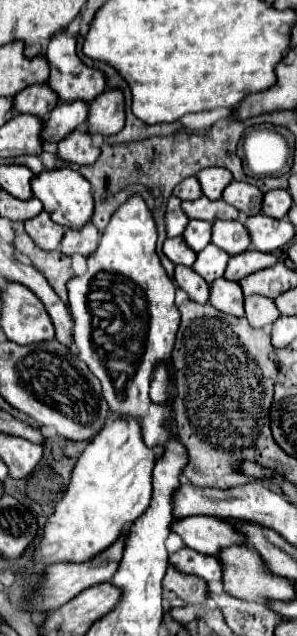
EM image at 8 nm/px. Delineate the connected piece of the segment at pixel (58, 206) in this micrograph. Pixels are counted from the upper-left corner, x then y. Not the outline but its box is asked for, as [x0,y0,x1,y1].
[33,169,93,229]

